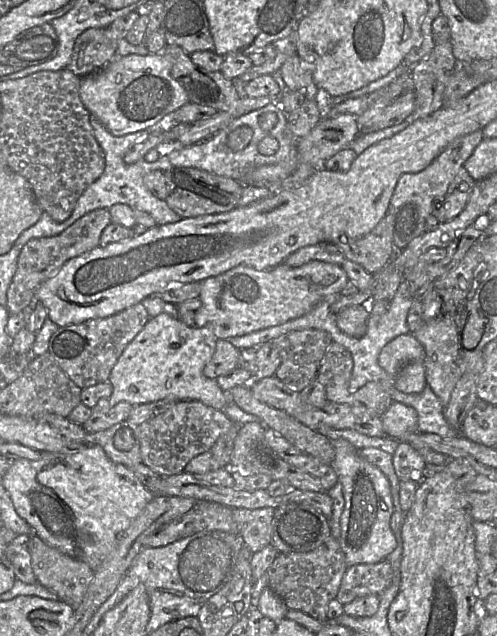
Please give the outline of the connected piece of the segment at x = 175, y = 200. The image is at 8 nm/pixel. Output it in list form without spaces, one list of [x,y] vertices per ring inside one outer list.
[[[171,166],[162,172],[167,185],[165,201],[181,218],[228,212],[237,206],[243,193],[244,185],[241,182],[202,169]]]

